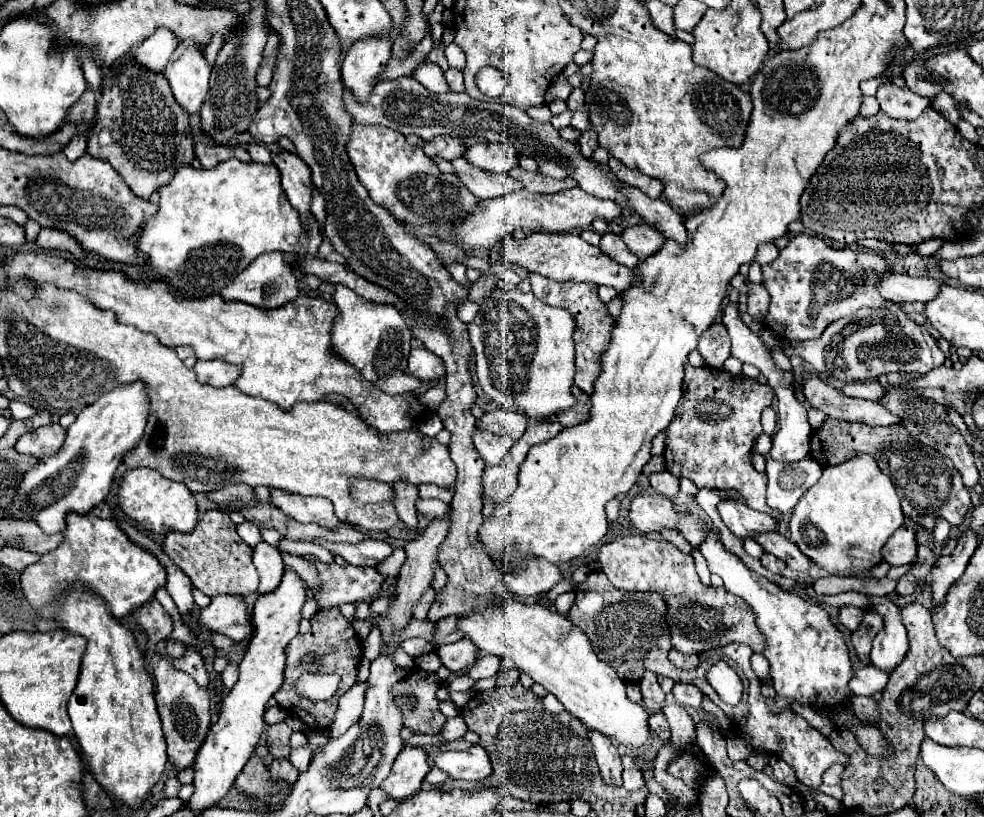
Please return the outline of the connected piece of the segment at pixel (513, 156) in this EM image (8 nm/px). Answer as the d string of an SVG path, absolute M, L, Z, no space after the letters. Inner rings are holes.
M502 143L468 145L462 157L478 169L486 169L488 173L508 173L518 165L518 151Z

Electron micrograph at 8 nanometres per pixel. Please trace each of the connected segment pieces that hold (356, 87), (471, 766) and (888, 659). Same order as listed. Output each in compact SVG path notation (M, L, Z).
M364 39L354 43L342 61L342 83L356 97L356 101L366 101L380 81L386 63L390 59L392 39Z
M472 745L466 751L444 751L434 757L434 765L450 779L482 781L492 773L488 753L480 745Z
M868 597L868 601L884 617L884 629L872 641L870 661L884 671L892 671L908 653L908 637L900 609L888 597Z

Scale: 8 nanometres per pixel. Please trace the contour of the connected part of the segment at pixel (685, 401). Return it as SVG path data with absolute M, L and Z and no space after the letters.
M690 363L686 365L686 377L684 377L684 393L682 393L682 399L680 399L680 405L678 405L678 409L676 409L676 417L672 419L672 425L666 429L666 451L664 451L664 459L666 459L666 469L674 475L674 477L688 477L698 489L724 489L724 491L728 491L728 489L734 489L734 491L738 491L740 495L744 495L746 497L746 501L748 501L748 505L752 507L752 509L756 509L756 511L764 511L764 513L770 513L772 517L776 517L778 521L780 521L780 517L778 517L778 513L774 513L768 505L766 505L766 473L758 473L754 467L752 467L752 447L754 447L754 443L756 443L756 437L762 433L762 423L760 423L760 413L762 413L762 409L764 407L768 407L770 403L772 403L772 397L774 397L774 391L768 387L768 385L762 385L762 383L758 383L758 381L754 381L754 379L740 379L740 377L732 377L730 373L726 373L726 371L722 371L722 369L710 369L710 367L692 367Z

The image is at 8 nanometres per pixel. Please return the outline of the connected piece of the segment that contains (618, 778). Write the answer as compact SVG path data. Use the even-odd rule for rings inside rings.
M588 729L588 739L594 747L594 757L600 767L600 773L608 785L622 785L622 763L620 753L610 737Z

